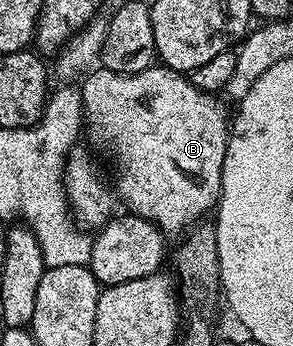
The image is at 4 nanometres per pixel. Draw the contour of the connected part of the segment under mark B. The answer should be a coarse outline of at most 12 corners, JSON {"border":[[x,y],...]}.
{"border":[[94,69],[84,127],[129,214],[217,208],[221,101],[181,71]]}

